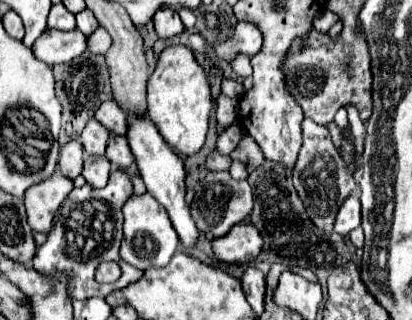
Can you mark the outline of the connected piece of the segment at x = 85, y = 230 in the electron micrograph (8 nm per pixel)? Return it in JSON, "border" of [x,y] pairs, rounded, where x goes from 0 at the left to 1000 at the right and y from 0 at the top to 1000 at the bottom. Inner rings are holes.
{"border":[[[274,534],[265,572],[250,591],[226,591],[221,578],[201,578],[177,591],[177,603],[153,628],[138,653],[124,728],[114,753],[90,778],[80,803],[80,834],[95,853],[129,859],[133,847],[172,853],[167,916],[177,934],[221,934],[221,928],[260,928],[274,903],[294,903],[347,866],[347,847],[308,828],[289,803],[289,759],[299,747],[299,641],[323,609],[318,559],[303,534]],[[245,816],[279,816],[294,834],[294,866],[269,891],[245,891],[231,878],[231,841]]]}

